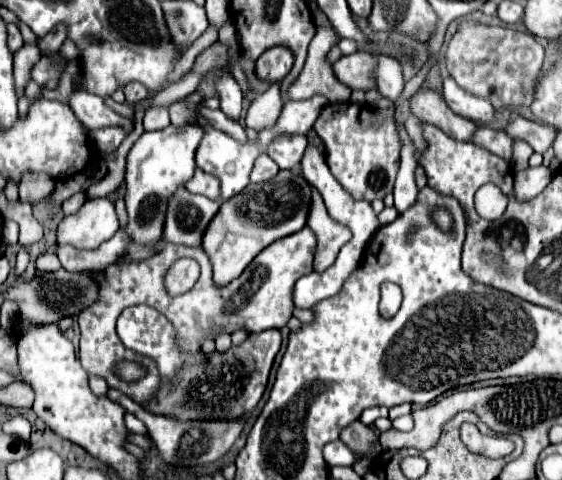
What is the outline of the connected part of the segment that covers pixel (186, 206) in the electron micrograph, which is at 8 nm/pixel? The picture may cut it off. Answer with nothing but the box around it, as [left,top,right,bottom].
[165,187,219,247]

